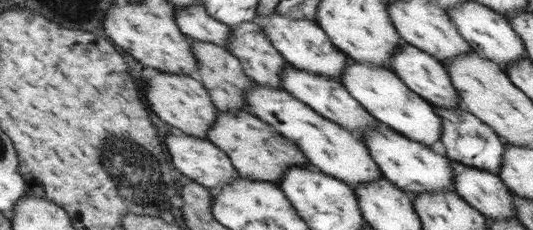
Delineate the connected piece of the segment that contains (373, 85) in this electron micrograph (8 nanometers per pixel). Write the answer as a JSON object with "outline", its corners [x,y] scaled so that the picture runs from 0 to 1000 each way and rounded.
{"outline":[[[653,248],[653,283],[645,296],[638,357],[655,409],[660,409],[662,426],[711,530],[722,535],[773,613],[795,622],[807,639],[827,600],[826,500],[801,430],[767,391],[767,378],[760,374],[760,361],[735,304],[675,274]]]}

